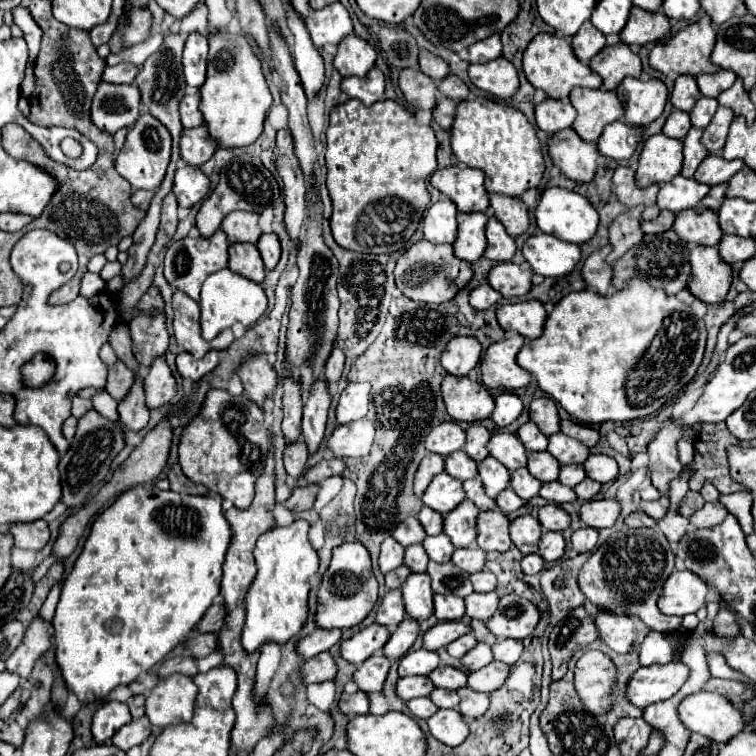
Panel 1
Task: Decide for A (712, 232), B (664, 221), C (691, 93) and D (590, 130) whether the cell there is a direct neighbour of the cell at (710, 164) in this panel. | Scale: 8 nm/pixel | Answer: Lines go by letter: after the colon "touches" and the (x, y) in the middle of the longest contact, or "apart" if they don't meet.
A: apart
B: apart
C: apart
D: apart

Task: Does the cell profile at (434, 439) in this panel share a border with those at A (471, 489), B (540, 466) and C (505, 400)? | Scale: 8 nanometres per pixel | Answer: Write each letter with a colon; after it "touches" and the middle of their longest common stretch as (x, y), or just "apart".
A: apart
B: apart
C: apart

